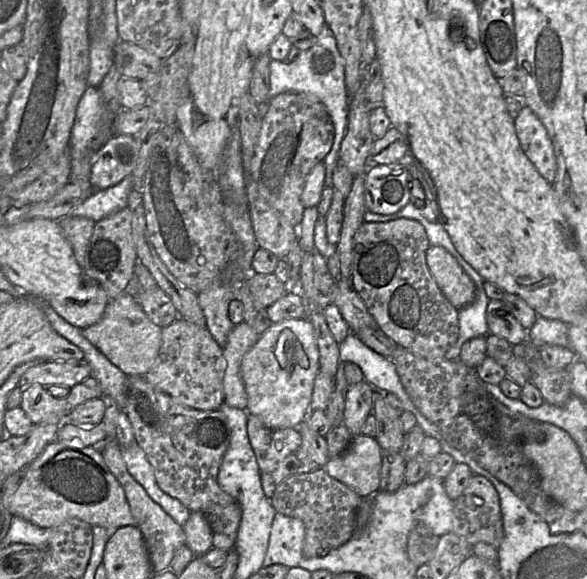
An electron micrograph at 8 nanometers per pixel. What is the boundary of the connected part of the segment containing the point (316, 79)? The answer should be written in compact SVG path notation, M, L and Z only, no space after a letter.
M325 28L309 49L300 51L291 62L271 59L269 63L269 98L281 93L305 93L315 96L326 108L334 126L333 144L323 162L331 167L331 175L339 161L339 151L344 139L347 122L349 100L345 86L345 61L341 56L336 39L329 28Z

